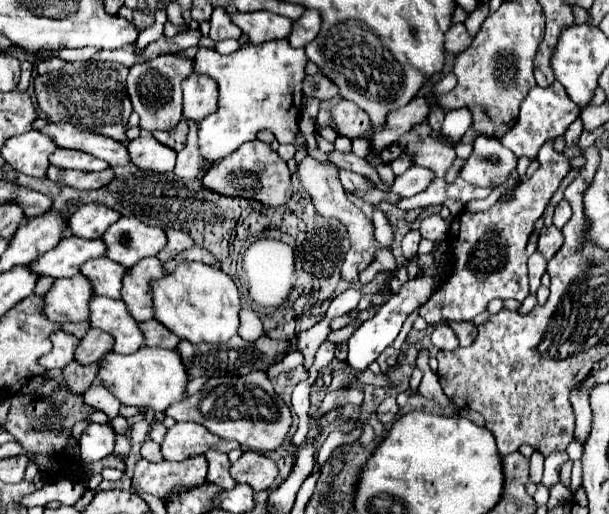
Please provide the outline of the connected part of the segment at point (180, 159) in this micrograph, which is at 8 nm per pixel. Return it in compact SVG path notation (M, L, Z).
M189 122L189 140L187 140L187 148L183 148L183 152L177 154L177 166L175 166L175 176L177 178L201 178L201 160L199 160L199 150L195 144L195 132L197 132L197 124Z

